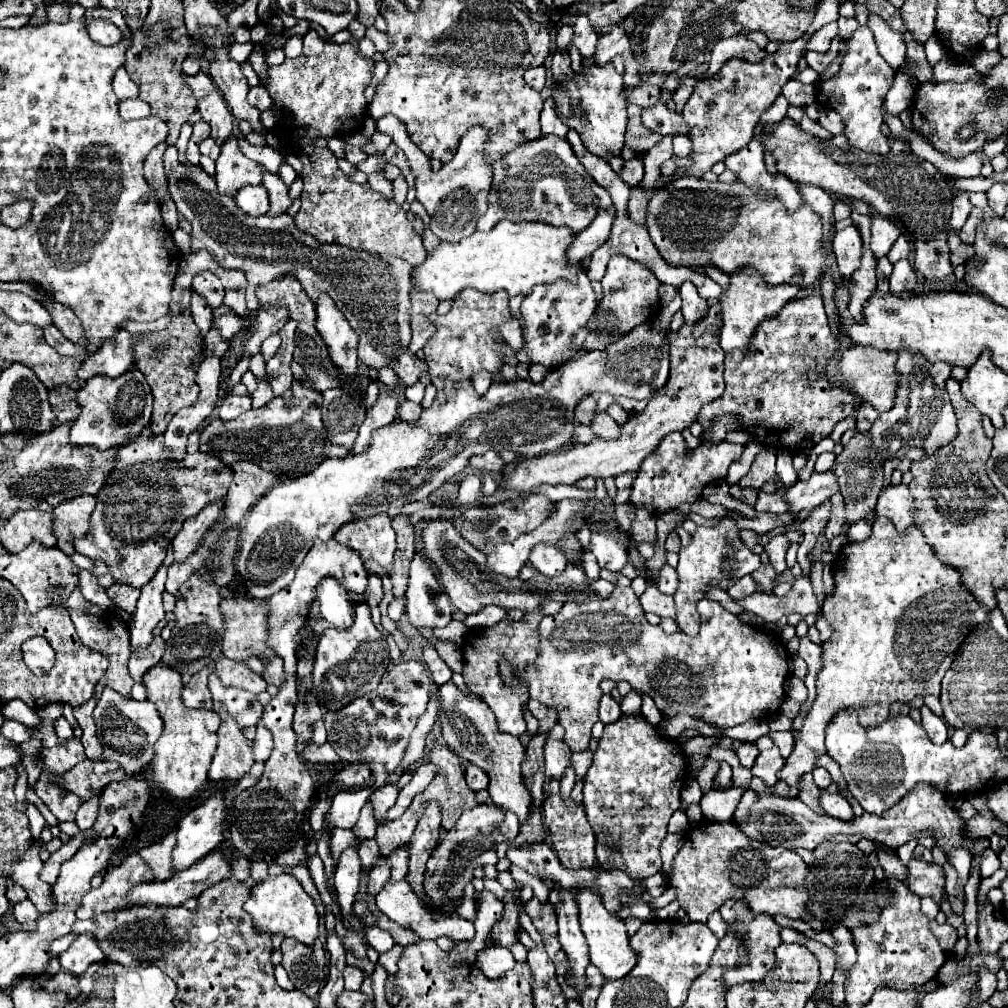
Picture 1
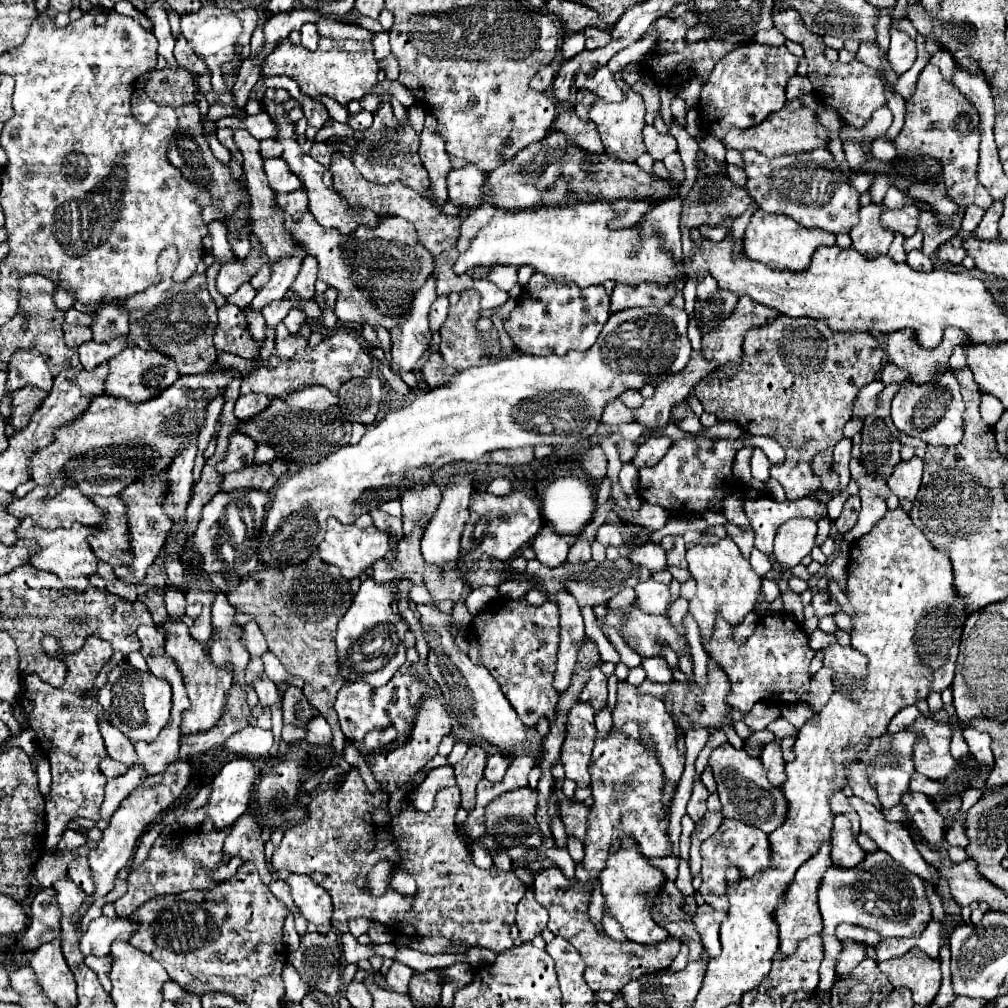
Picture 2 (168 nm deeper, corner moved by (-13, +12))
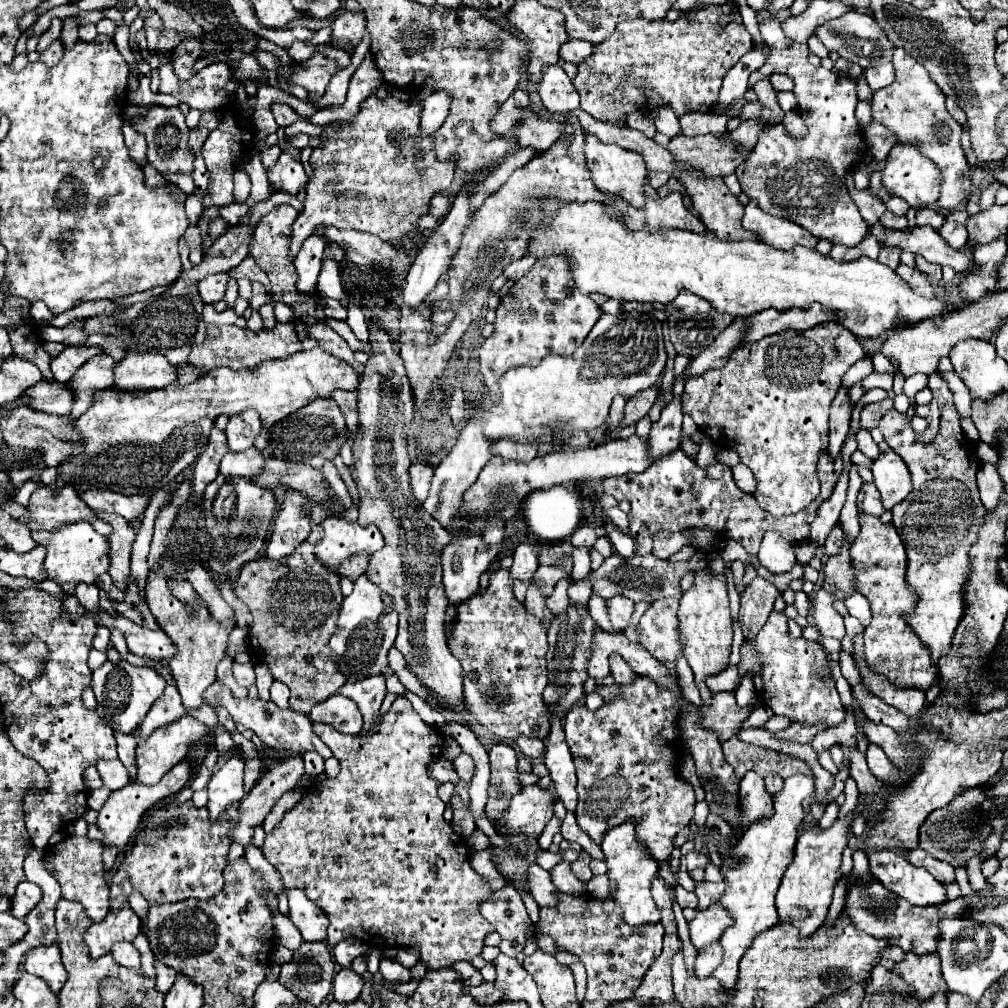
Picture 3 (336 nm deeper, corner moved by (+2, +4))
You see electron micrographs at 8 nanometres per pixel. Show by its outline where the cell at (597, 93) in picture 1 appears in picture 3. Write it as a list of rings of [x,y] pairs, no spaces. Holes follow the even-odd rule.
[[[585,134],[587,146],[585,146],[585,156],[587,156],[587,170],[591,172],[591,180],[599,190],[611,192],[623,200],[627,200],[629,204],[633,204],[635,208],[643,208],[645,198],[643,198],[643,186],[645,186],[645,164],[641,154],[621,148],[617,144],[605,144],[601,142],[597,136],[593,134]]]

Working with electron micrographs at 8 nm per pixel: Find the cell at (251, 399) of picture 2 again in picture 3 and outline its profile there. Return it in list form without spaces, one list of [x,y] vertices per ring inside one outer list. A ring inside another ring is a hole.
[[[245,410],[241,414],[235,414],[233,418],[229,418],[229,424],[225,428],[229,450],[239,452],[251,448],[259,432],[261,432],[261,420],[257,418],[255,410]]]

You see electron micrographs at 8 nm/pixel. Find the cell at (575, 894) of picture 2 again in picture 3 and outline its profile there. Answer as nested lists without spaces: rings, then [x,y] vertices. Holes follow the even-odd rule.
[[[557,892],[557,906],[539,908],[539,922],[535,932],[539,936],[551,936],[557,950],[567,950],[575,954],[587,973],[587,990],[585,998],[589,1001],[603,1000],[609,1002],[624,1001],[633,998],[645,970],[661,954],[663,926],[639,926],[631,928],[621,920],[621,910],[613,900],[597,900],[591,896],[573,896]]]

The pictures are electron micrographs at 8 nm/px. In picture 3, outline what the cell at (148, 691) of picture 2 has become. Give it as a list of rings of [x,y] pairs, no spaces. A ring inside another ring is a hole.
[[[121,660],[119,664],[105,662],[101,668],[97,668],[93,672],[91,688],[97,696],[97,714],[101,714],[101,718],[105,718],[105,722],[109,722],[113,730],[131,734],[143,722],[149,706],[163,694],[165,680],[153,668],[137,668]]]

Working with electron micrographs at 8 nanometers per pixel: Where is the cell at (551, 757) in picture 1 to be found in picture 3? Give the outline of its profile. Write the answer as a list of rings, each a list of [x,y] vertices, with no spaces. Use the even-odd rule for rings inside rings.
[[[551,720],[551,734],[547,738],[545,748],[545,766],[553,778],[557,798],[563,800],[567,810],[575,810],[577,792],[575,792],[575,764],[573,754],[569,754],[569,746],[565,742],[565,732],[561,730],[561,720]]]

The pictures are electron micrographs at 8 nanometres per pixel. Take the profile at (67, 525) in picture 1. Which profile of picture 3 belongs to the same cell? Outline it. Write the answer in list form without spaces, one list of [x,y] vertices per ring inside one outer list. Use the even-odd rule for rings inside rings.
[[[95,512],[101,520],[107,520],[113,526],[113,532],[107,536],[109,544],[109,576],[113,578],[113,584],[121,590],[127,588],[127,580],[131,578],[129,574],[129,558],[131,558],[131,544],[135,542],[135,532],[133,528],[119,516],[109,514],[109,512]]]

